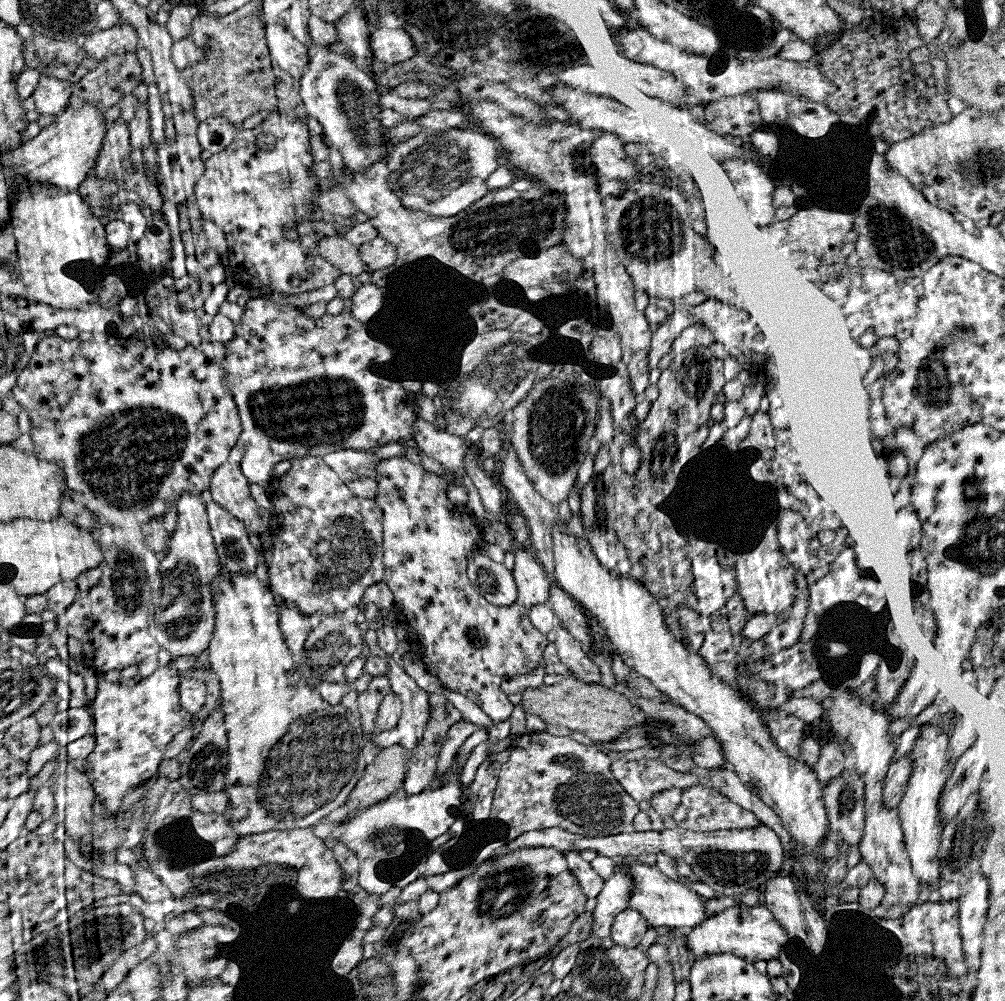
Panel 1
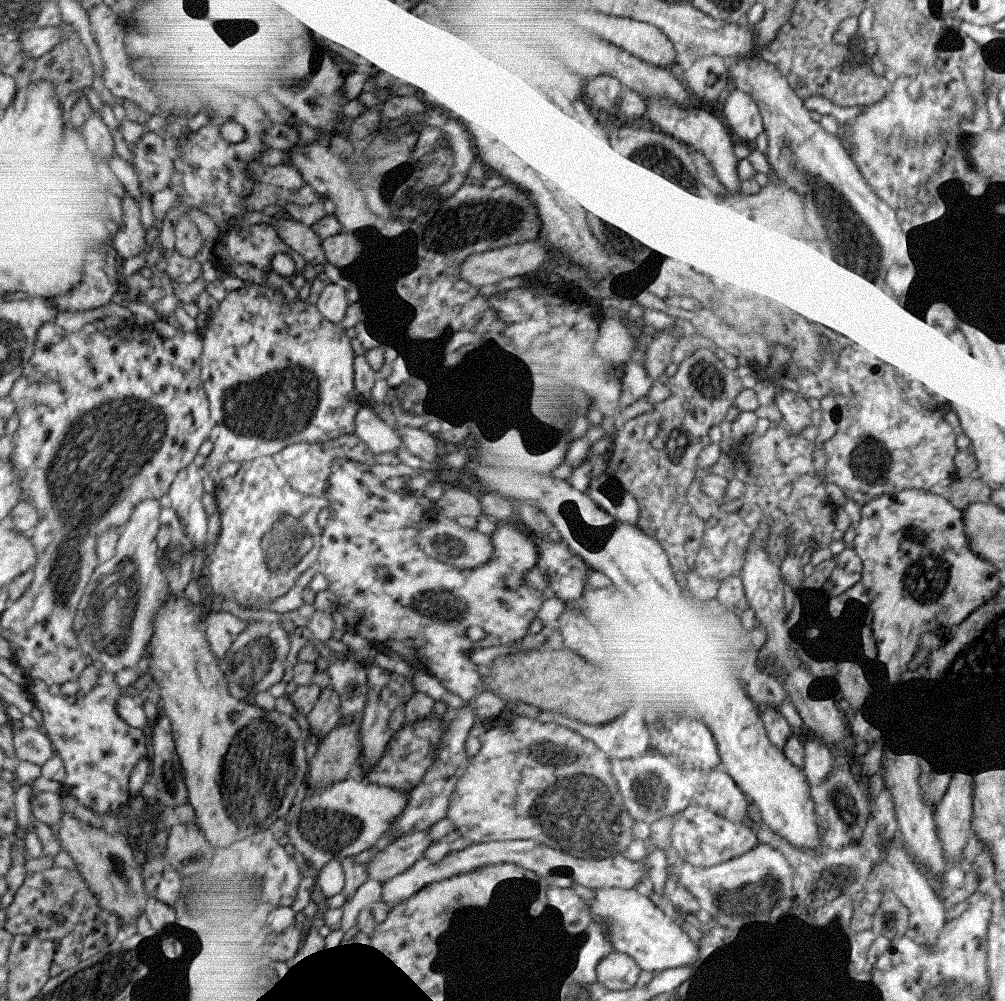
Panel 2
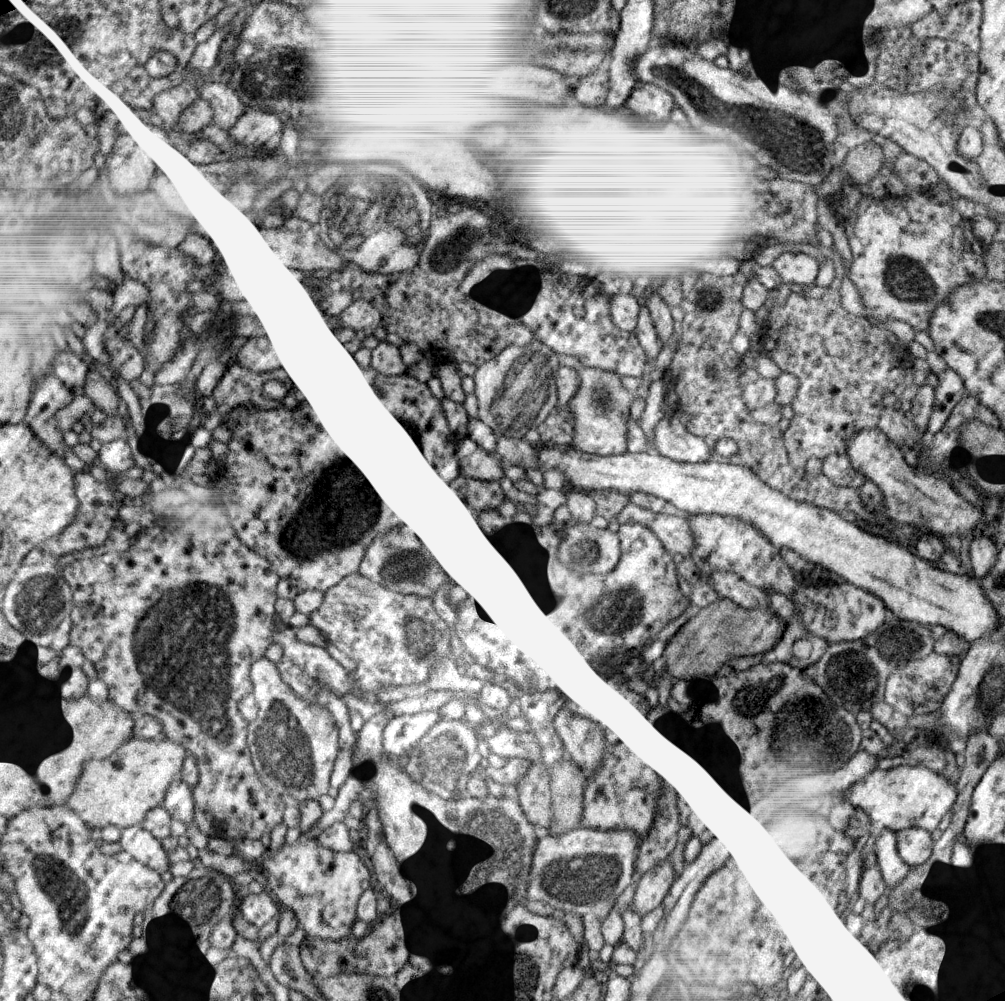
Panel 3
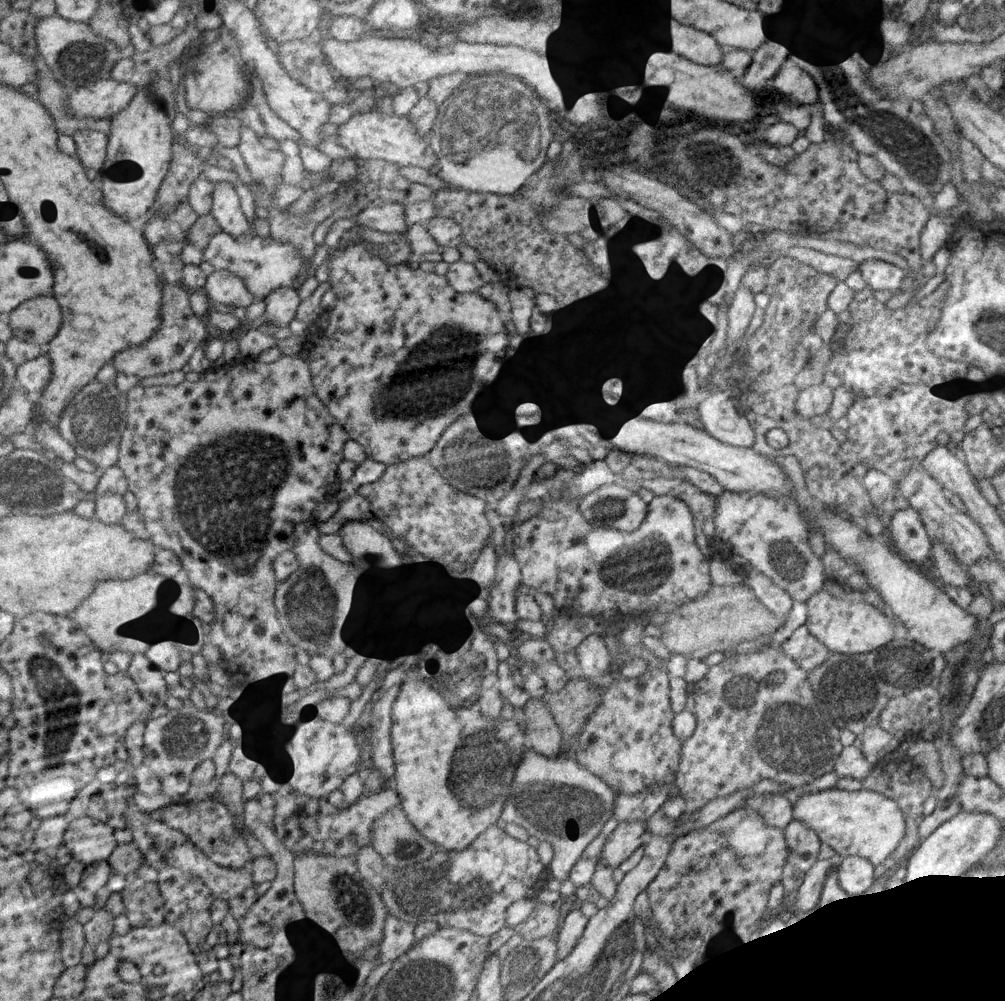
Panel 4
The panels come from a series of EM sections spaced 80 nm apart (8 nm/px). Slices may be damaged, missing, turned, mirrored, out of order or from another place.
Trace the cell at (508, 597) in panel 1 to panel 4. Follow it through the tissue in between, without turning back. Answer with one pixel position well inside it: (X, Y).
(612, 506)

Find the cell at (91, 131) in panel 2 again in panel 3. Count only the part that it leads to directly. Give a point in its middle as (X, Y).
(71, 370)

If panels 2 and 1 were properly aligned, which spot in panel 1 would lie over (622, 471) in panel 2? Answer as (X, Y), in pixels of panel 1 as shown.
(609, 503)

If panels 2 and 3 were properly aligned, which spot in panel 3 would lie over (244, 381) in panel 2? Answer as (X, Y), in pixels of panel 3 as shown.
(288, 516)

